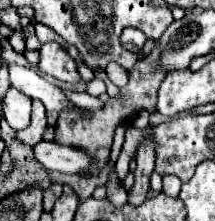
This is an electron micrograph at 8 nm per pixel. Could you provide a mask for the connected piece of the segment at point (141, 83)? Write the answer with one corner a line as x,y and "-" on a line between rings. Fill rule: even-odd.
156,42
154,50
130,70
130,82
120,90
118,98
110,98
98,110
82,110
82,112
72,110
72,108
62,110
60,118
58,118
58,126
56,126
56,142
76,146
76,148
82,148
88,154
92,154
96,158
96,164
90,168
90,174
96,174
108,162
116,126
122,124
124,120
130,120
136,114
136,110
150,112
156,108
156,92
158,92
158,86
162,84
162,80
166,78
166,74
168,74
168,70
164,70
160,64
160,42

